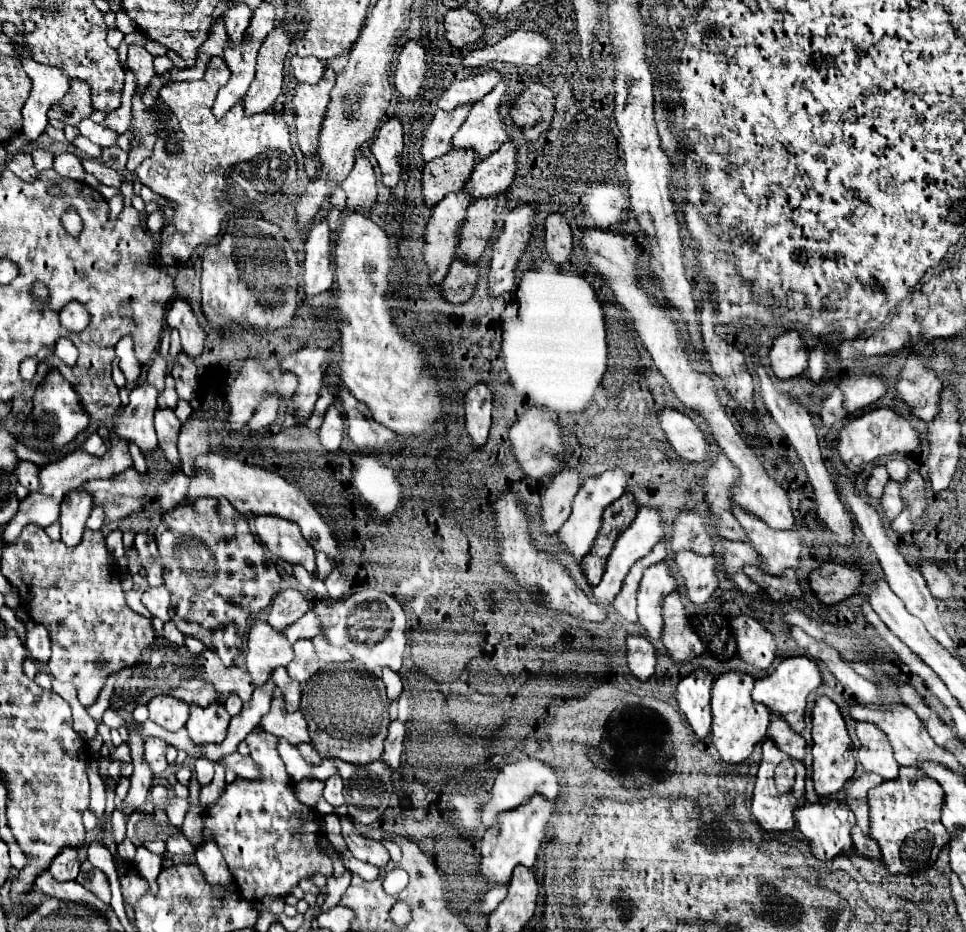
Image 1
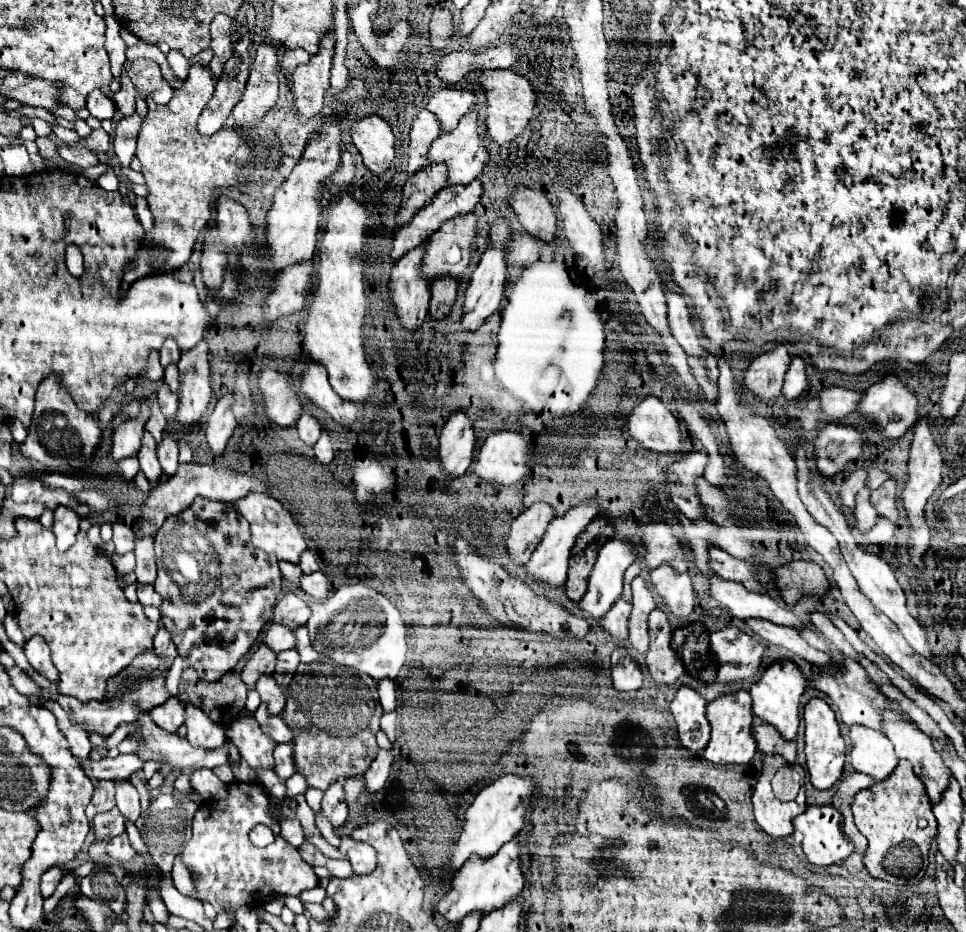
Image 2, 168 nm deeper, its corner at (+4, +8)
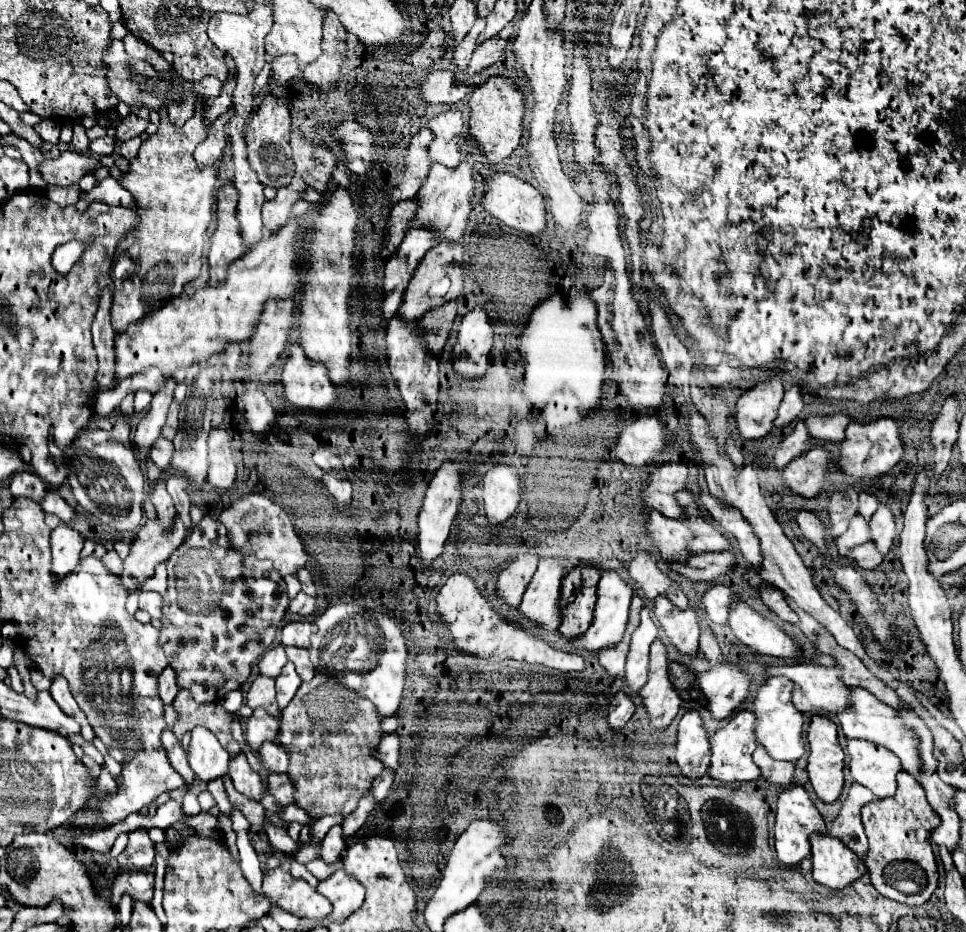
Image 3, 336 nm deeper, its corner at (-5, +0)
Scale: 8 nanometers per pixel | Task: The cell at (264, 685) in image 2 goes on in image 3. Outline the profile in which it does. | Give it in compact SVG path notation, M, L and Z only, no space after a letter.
M256 709L252 717L246 721L246 741L252 751L258 751L258 747L264 741L276 741L278 735L280 717L272 717L266 709Z

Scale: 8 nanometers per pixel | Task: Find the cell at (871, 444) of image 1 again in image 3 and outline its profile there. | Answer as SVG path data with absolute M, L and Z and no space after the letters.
M818 445L808 453L802 453L796 459L792 459L782 471L784 487L788 487L794 495L800 495L800 497L816 497L816 493L820 491L822 479L828 473L826 455L828 451Z

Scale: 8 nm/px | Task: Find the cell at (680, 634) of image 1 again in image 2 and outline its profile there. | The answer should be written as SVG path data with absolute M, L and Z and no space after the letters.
M661 609L651 611L649 633L651 633L651 645L649 645L645 663L657 685L673 685L677 677L685 671L685 667L671 647L673 631L665 611Z

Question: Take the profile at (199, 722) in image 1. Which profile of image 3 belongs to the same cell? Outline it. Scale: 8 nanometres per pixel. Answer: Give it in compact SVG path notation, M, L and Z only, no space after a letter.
M196 727L192 731L192 741L186 751L188 751L188 763L196 773L198 781L208 783L228 773L230 755L222 749L218 739L208 729Z

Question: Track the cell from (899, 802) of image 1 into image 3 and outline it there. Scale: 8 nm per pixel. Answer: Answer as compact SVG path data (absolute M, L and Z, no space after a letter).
M900 771L896 795L888 799L876 799L862 807L861 820L870 845L864 857L864 865L870 873L874 889L882 897L904 905L914 907L926 903L938 883L938 869L930 845L930 833L940 823L940 817L926 801L920 783L906 771Z

